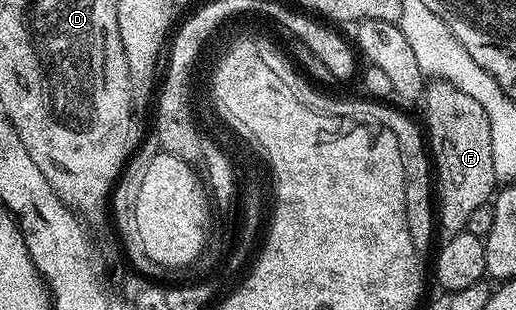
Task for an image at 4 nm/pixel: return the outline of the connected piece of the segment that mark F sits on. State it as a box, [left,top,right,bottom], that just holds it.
[421,81,497,233]

